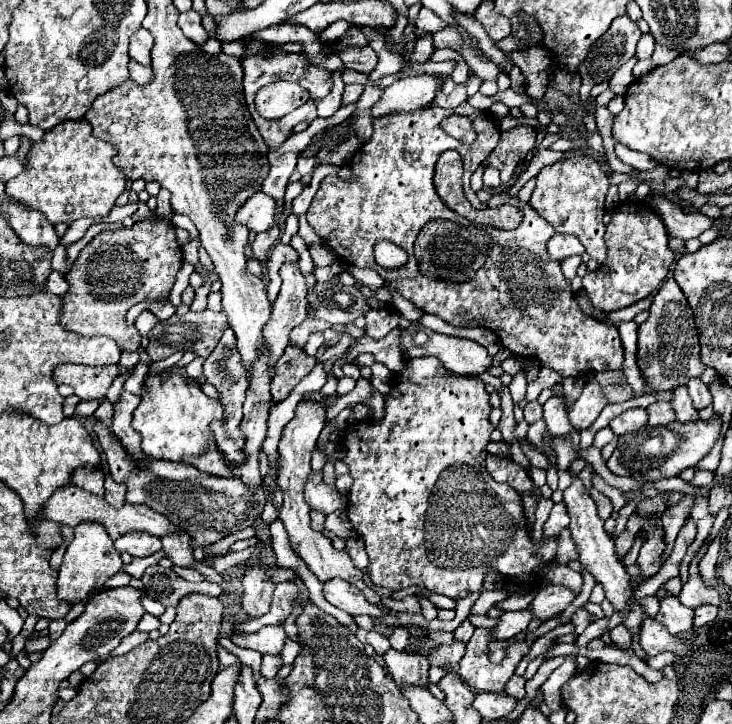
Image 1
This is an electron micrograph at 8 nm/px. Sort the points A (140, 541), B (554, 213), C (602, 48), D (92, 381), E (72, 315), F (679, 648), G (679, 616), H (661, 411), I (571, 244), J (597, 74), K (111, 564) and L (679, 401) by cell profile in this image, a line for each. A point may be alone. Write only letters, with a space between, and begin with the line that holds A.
A
B
C J
D
E
F
G
H
I
K
L

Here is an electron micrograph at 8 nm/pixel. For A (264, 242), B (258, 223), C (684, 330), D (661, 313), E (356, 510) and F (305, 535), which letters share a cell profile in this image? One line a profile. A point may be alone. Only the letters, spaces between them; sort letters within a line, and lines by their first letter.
A
B
C D
E
F

